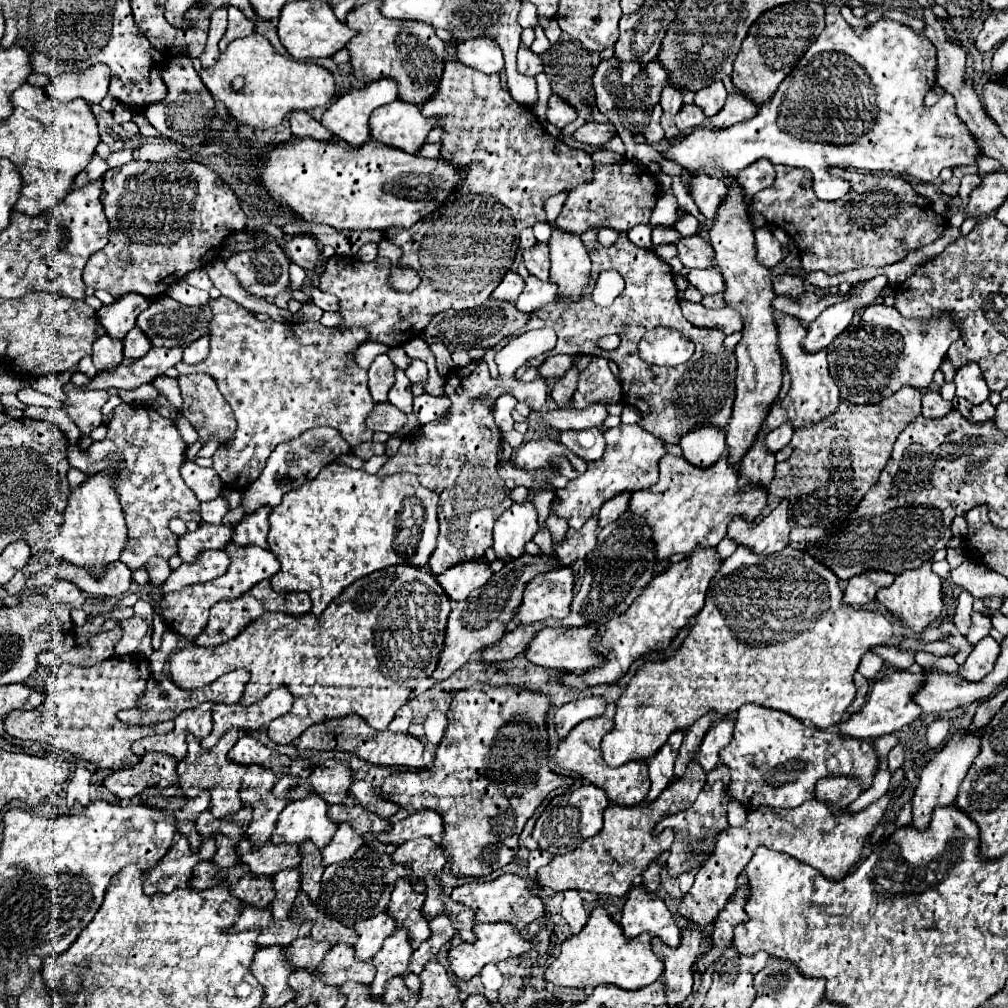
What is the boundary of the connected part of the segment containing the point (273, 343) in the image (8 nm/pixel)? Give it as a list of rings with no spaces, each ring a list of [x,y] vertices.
[[[221,296],[221,298],[217,298],[217,300],[211,300],[209,306],[211,306],[211,310],[213,310],[213,320],[211,320],[211,340],[209,340],[209,342],[211,342],[211,352],[209,352],[207,360],[201,362],[201,364],[195,364],[195,366],[189,366],[189,364],[185,364],[185,362],[179,362],[175,368],[177,368],[179,376],[191,374],[191,372],[209,374],[209,376],[217,382],[219,392],[225,396],[225,400],[229,402],[229,406],[231,406],[231,410],[233,410],[233,414],[235,414],[235,420],[237,420],[235,438],[233,438],[227,446],[221,446],[221,448],[213,454],[213,470],[219,474],[219,478],[223,480],[223,484],[225,484],[227,488],[245,490],[251,482],[255,482],[255,480],[259,478],[261,470],[265,468],[265,462],[267,462],[269,454],[271,454],[281,442],[287,442],[287,440],[291,440],[291,438],[295,438],[295,436],[299,436],[299,434],[303,434],[303,432],[309,430],[309,428],[315,428],[315,426],[331,426],[331,428],[339,430],[339,434],[349,442],[351,448],[373,438],[373,430],[369,430],[367,424],[365,424],[367,414],[373,410],[371,394],[369,394],[369,388],[367,388],[367,370],[359,368],[359,366],[355,364],[355,360],[351,358],[353,350],[357,350],[357,348],[369,338],[369,332],[367,332],[363,326],[349,326],[349,328],[343,328],[343,330],[341,330],[341,328],[325,328],[321,322],[287,322],[287,324],[279,324],[279,322],[275,322],[275,320],[259,322],[259,320],[255,320],[255,316],[253,316],[249,310],[245,310],[243,306],[239,306],[237,302],[233,302],[233,300],[225,298],[225,296]]]

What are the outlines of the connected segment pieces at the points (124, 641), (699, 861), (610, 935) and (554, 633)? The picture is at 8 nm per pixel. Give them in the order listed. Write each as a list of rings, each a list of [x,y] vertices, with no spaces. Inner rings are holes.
[[[133,616],[129,620],[123,620],[123,622],[117,622],[117,620],[105,620],[105,624],[101,626],[99,632],[103,630],[113,630],[115,626],[121,626],[123,628],[123,638],[119,640],[119,644],[115,646],[115,654],[117,656],[123,656],[123,654],[133,654],[137,652],[137,646],[141,644],[143,636],[147,634],[147,622]]]
[[[719,764],[715,770],[711,770],[707,774],[707,782],[701,788],[695,804],[689,810],[679,812],[675,816],[667,816],[655,826],[655,834],[661,834],[665,828],[671,828],[675,832],[675,842],[673,842],[673,846],[669,850],[671,854],[667,858],[667,864],[665,864],[667,874],[671,878],[677,878],[683,872],[701,868],[705,864],[705,860],[713,854],[717,834],[729,826],[727,824],[727,804],[729,804],[727,782],[729,782],[729,770],[723,764]]]
[[[595,908],[583,930],[567,938],[561,946],[557,960],[545,970],[545,980],[565,988],[595,988],[599,984],[613,984],[623,990],[639,990],[653,984],[663,976],[663,964],[651,950],[651,936],[641,934],[639,938],[623,938],[621,926],[611,920],[607,910]]]
[[[592,626],[581,628],[543,628],[527,644],[525,656],[531,664],[553,668],[561,672],[579,672],[587,666],[595,666],[595,654],[591,654],[589,640],[597,629]]]

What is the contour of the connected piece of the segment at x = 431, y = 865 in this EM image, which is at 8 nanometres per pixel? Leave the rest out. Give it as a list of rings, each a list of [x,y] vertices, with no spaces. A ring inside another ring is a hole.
[[[431,838],[411,840],[399,846],[393,856],[393,864],[403,864],[413,870],[413,880],[423,880],[429,874],[439,874],[445,866],[445,852]]]

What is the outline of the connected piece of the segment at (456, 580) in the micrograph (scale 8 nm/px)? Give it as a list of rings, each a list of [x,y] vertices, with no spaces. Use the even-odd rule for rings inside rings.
[[[479,560],[479,562],[467,562],[467,564],[453,566],[451,570],[445,570],[437,578],[437,582],[447,594],[447,598],[451,598],[453,602],[459,602],[459,600],[465,600],[473,590],[481,588],[491,578],[491,574],[493,572],[489,564]]]

